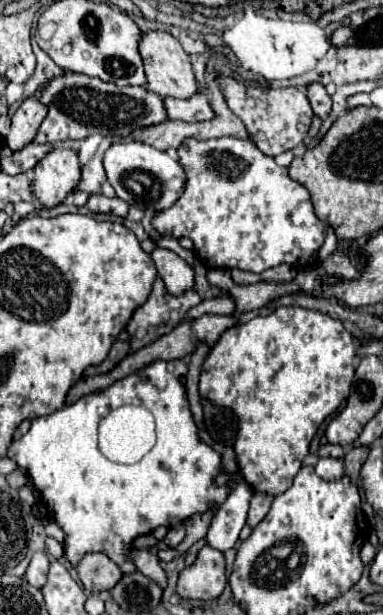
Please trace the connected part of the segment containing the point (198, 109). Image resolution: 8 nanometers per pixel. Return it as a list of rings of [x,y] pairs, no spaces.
[[[194,94],[192,98],[178,100],[178,98],[164,98],[166,110],[170,120],[184,120],[184,122],[200,122],[214,118],[214,110],[210,100],[204,94]]]

